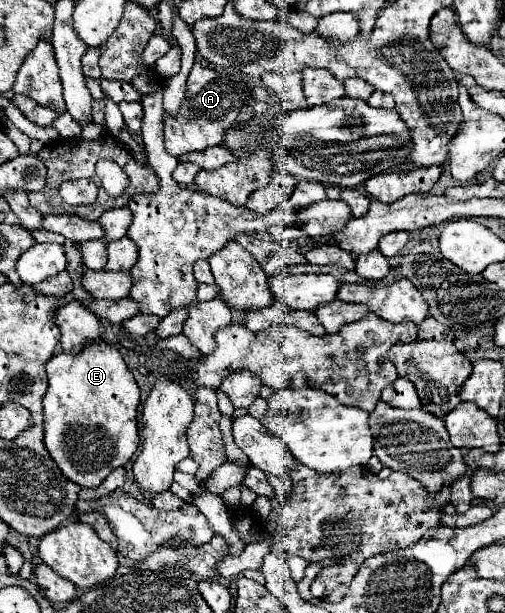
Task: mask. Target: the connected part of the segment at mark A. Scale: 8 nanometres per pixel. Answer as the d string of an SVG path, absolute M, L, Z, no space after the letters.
M194 63L188 83L186 97L176 115L164 115L164 147L170 155L178 157L190 151L202 151L224 141L224 133L234 125L240 109L250 103L250 83L232 71L214 71L202 63Z

